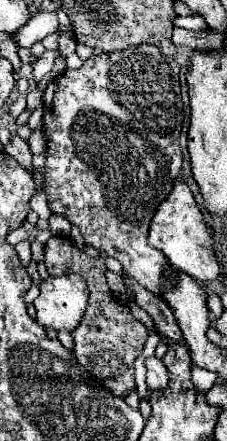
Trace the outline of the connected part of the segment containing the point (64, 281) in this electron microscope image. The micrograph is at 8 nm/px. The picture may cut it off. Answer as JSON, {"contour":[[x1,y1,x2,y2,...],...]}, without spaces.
{"contour":[[79,274,47,278,39,286,41,294,33,302,37,308,37,324,61,332,73,332,83,318,89,290]]}

